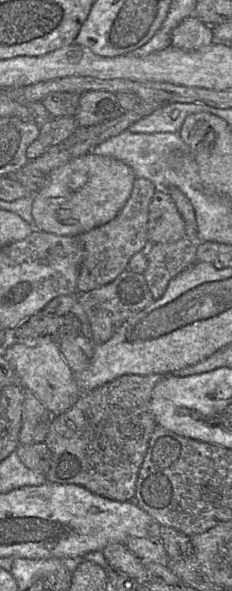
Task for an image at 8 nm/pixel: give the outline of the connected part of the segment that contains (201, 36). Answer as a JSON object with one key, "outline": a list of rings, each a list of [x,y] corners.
{"outline":[[[189,16],[173,29],[169,46],[192,52],[211,43],[213,43],[212,26],[195,16]]]}

